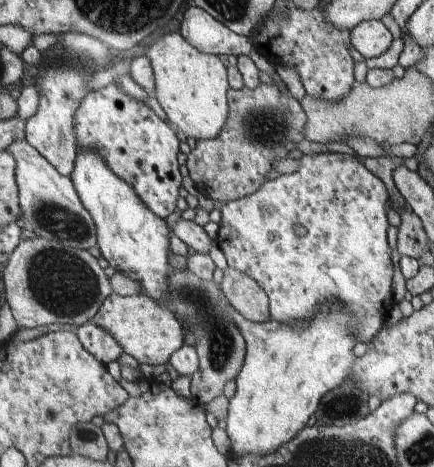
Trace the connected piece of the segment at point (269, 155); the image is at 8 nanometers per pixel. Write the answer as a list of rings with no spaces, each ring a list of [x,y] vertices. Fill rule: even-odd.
[[[272,82],[254,89],[230,89],[230,113],[222,133],[217,138],[198,141],[187,156],[189,175],[203,195],[226,204],[255,194],[267,182],[267,172],[274,169],[275,162],[287,158],[297,148],[297,142],[306,139],[308,114],[304,106],[289,91],[278,90]]]

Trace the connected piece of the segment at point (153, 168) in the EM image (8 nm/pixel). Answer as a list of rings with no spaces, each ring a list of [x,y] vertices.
[[[117,83],[91,91],[76,112],[76,137],[80,150],[99,151],[108,165],[128,182],[145,204],[161,218],[168,219],[178,211],[183,176],[179,170],[177,132],[159,118],[145,102],[131,96]]]

